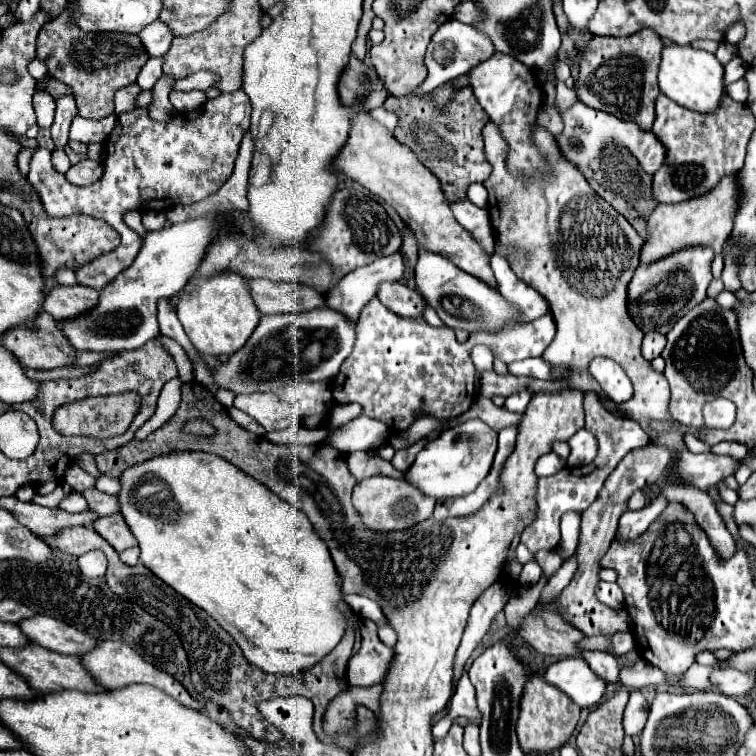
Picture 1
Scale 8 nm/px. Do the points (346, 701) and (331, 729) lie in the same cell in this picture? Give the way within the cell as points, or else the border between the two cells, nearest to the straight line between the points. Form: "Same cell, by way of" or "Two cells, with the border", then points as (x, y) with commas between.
Same cell, by way of (333, 712)

